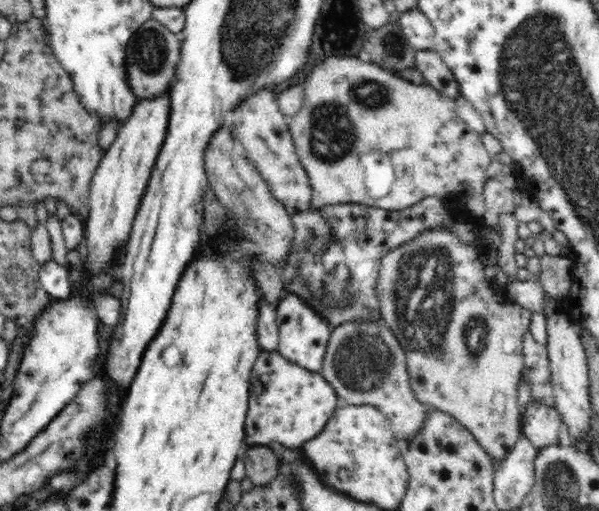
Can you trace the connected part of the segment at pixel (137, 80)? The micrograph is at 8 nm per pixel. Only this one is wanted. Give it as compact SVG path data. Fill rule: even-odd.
M154 18L144 22L129 39L126 47L126 80L137 98L154 99L171 87L181 57L180 36Z

